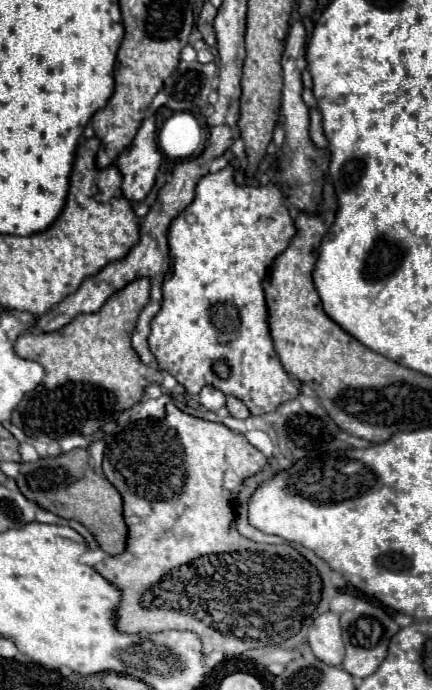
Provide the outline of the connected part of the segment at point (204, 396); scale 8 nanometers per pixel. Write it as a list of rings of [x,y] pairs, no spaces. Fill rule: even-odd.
[[[206,385],[206,387],[198,393],[198,403],[204,405],[208,411],[214,411],[214,413],[216,413],[218,409],[222,409],[222,407],[226,405],[226,397],[224,397],[224,393],[222,393],[220,389]]]

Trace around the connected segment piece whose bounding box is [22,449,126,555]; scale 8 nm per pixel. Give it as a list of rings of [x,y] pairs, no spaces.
[[[72,449],[60,457],[40,459],[38,463],[28,463],[22,471],[28,471],[26,481],[36,497],[38,507],[48,509],[64,519],[74,519],[82,523],[96,539],[98,547],[108,555],[118,555],[126,545],[126,525],[122,517],[122,497],[112,487],[106,477],[98,477],[88,465],[88,451]]]

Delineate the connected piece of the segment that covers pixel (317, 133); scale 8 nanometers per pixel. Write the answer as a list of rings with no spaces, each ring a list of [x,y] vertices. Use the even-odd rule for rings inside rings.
[[[310,109],[309,134],[310,134],[310,139],[312,140],[312,142],[316,147],[320,147],[320,149],[328,147],[328,141],[326,141],[326,137],[324,137],[324,131],[322,131],[322,117],[320,117],[320,113],[318,110]]]

